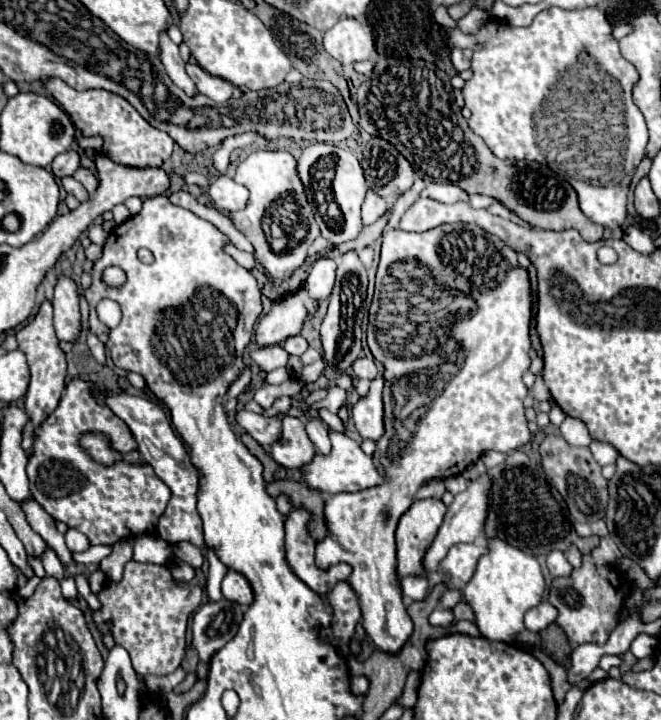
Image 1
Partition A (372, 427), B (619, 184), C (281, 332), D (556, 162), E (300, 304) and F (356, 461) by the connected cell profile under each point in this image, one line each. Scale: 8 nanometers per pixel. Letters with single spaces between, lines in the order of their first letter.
A
B D
C E
F

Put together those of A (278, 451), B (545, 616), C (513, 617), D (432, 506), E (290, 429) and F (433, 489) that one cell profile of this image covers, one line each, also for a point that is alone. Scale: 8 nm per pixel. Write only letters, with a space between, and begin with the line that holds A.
A E
B
C
D
F

